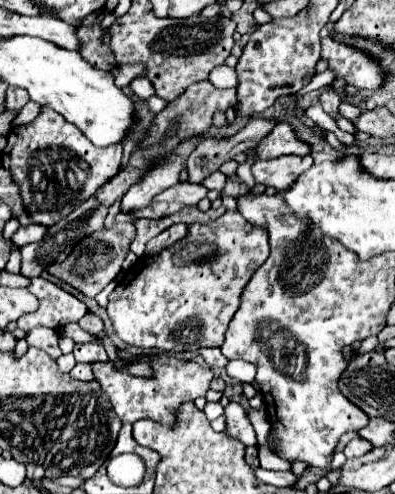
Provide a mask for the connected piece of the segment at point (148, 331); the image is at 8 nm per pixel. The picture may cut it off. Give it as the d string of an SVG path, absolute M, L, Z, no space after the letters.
M237 210L225 212L211 224L189 224L185 238L155 256L139 258L111 292L107 312L117 336L129 346L157 348L161 352L197 352L199 348L221 346L225 330L241 304L243 288L267 256L267 230L247 222Z

